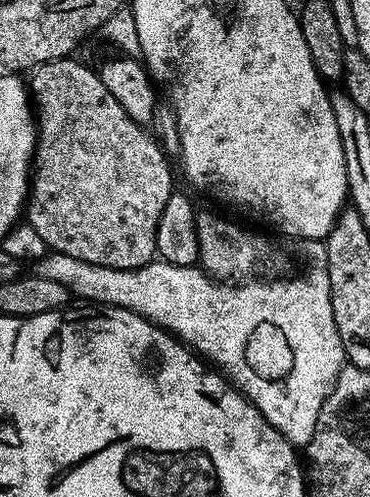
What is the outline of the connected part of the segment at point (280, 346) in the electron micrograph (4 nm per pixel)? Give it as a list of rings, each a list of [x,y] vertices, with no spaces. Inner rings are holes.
[[[50,251],[33,264],[32,271],[40,277],[60,281],[71,296],[78,298],[79,295],[82,298],[79,300],[87,304],[123,307],[144,316],[163,331],[169,331],[203,360],[213,364],[296,449],[305,449],[312,441],[320,409],[347,362],[332,313],[328,273],[322,265],[308,268],[303,279],[274,277],[271,283],[242,281],[235,285],[214,279],[198,265],[177,267],[155,261],[136,269],[112,269],[68,257],[62,251]]]

